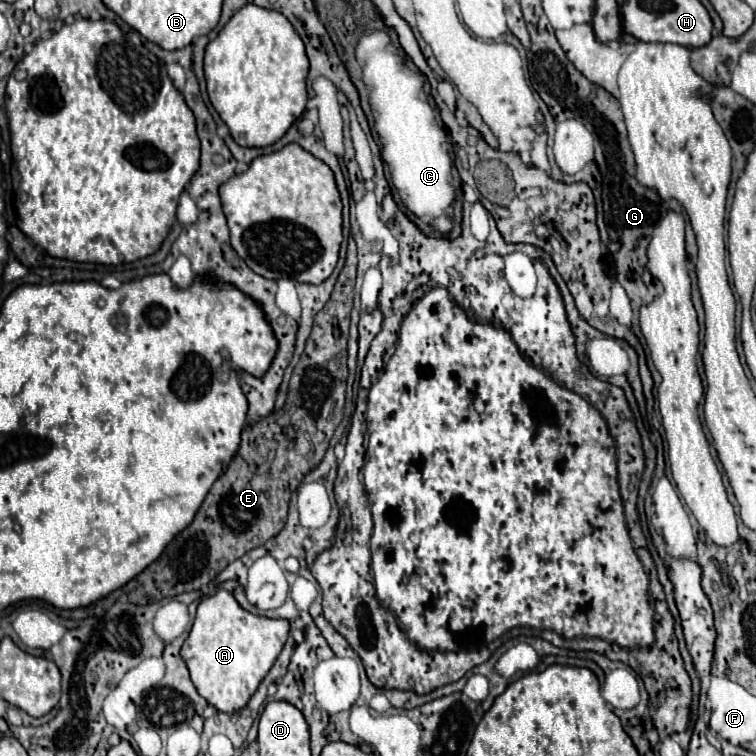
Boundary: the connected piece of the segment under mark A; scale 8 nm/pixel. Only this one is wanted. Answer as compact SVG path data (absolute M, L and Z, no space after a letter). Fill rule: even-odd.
M226 589L204 599L198 605L192 631L182 647L182 659L198 693L218 711L234 713L250 701L260 681L272 669L288 639L290 623L286 619L268 619L242 609Z

